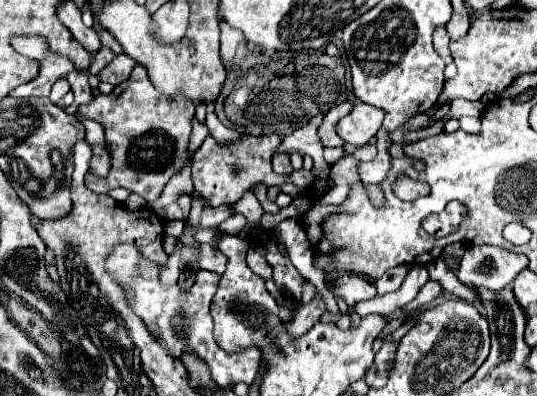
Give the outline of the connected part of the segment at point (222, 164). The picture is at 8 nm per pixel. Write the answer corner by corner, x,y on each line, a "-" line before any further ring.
245,135
245,149
221,149
211,137
207,137
201,145
201,149
193,157
193,185
195,191
201,191
205,201
209,201
213,207
221,203
237,203
253,183
265,183
265,185
281,185
289,183
298,187
308,187
315,176
312,171
304,169
295,170
288,175
275,175
271,169
271,157
277,153
277,147
281,145
279,135

